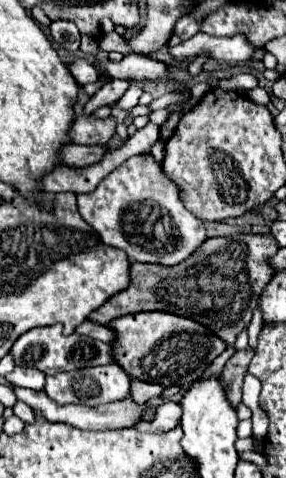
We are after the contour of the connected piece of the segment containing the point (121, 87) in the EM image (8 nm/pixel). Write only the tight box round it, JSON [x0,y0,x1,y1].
[83,79,131,115]

